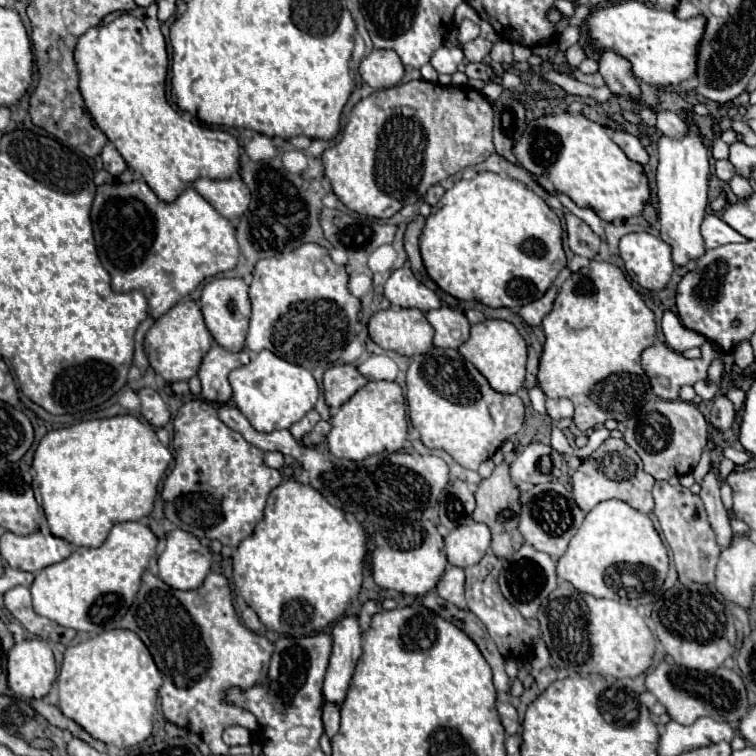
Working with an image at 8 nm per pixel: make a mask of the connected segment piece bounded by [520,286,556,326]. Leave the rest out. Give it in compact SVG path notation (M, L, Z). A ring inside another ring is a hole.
M550 286L542 298L538 298L538 300L522 306L522 308L520 308L520 316L524 318L526 324L530 324L530 326L540 326L542 318L552 310L554 298L556 298L556 286Z

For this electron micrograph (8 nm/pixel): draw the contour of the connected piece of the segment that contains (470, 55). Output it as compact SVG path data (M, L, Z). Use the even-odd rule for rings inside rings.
M478 36L476 40L462 44L462 52L470 62L482 62L486 58L486 54L490 52L490 46L492 46L492 42Z

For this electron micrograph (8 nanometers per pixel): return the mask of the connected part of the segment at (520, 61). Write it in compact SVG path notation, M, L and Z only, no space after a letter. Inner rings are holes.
M514 42L512 44L512 50L514 50L514 60L516 60L516 70L520 72L530 72L530 64L528 64L528 54L532 54L532 50L524 44L518 44Z

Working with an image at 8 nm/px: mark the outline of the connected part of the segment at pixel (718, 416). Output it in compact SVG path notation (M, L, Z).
M716 396L710 422L720 430L728 430L730 424L734 422L734 416L736 416L734 404L728 400L728 396Z

